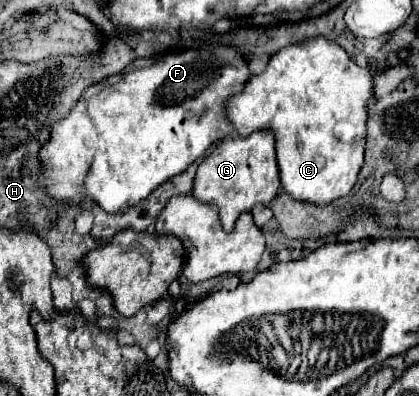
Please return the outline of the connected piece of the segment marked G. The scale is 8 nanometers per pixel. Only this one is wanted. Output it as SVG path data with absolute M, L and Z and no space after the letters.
M254 131L246 139L230 135L210 151L210 155L198 165L192 195L202 203L218 207L222 229L230 233L240 213L250 211L258 203L268 205L276 197L278 189L280 179L274 151L274 135L270 131Z

